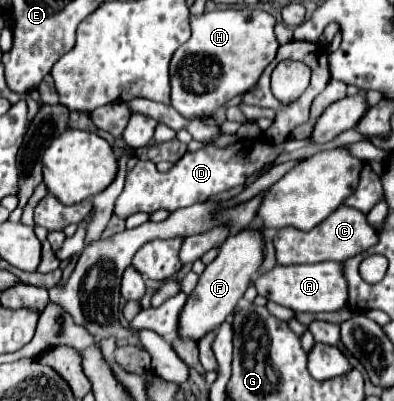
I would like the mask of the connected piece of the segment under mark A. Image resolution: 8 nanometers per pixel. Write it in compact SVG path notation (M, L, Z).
M317 263L317 265L275 265L271 271L263 273L255 281L257 293L267 297L269 301L289 307L295 313L321 313L321 311L337 311L343 309L347 301L347 285L341 277L341 263Z

